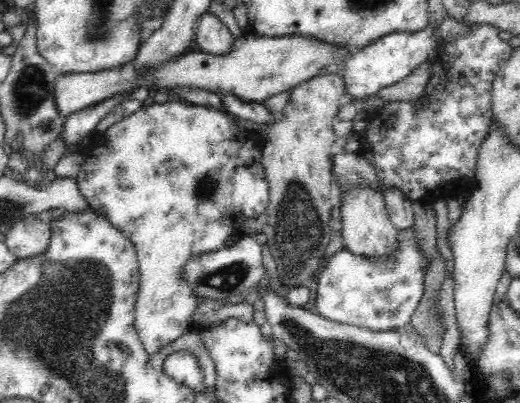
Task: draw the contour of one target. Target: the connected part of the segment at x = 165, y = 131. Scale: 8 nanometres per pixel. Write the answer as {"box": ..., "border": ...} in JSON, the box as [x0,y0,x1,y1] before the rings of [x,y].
{"box":[75,100,270,358],"border":[[[180,100],[167,101],[165,104],[153,103],[151,106],[141,107],[134,114],[130,114],[127,118],[110,126],[107,131],[93,136],[91,142],[94,148],[90,148],[90,152],[86,152],[86,160],[83,160],[79,173],[75,178],[79,191],[89,206],[94,211],[102,214],[134,245],[141,278],[135,306],[135,327],[146,353],[151,358],[162,346],[166,346],[172,340],[182,336],[190,324],[194,322],[192,315],[198,308],[197,294],[186,282],[185,274],[183,274],[185,264],[193,256],[220,250],[225,246],[228,238],[240,236],[244,223],[248,220],[258,220],[266,212],[270,200],[270,187],[262,163],[262,158],[264,158],[263,135],[254,130],[240,128],[238,123],[236,118],[228,116],[219,108],[210,108],[209,106],[207,108],[197,108],[196,106],[185,105]]]}

